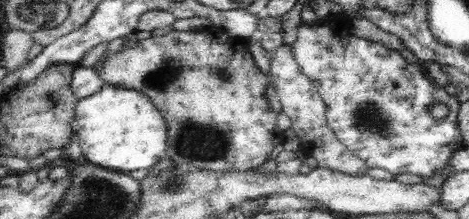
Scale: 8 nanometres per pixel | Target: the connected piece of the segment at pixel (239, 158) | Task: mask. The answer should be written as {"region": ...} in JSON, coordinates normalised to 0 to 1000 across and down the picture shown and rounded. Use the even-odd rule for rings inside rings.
{"region":[[[441,119],[420,132],[418,142],[369,132],[358,155],[348,155],[345,164],[322,164],[313,178],[288,192],[284,210],[271,210],[267,228],[245,237],[245,247],[232,256],[232,265],[222,269],[215,297],[217,320],[211,329],[211,342],[226,365],[228,384],[292,411],[326,461],[335,502],[348,525],[354,580],[358,584],[356,717],[373,735],[373,758],[380,763],[384,785],[399,785],[399,776],[414,772],[433,776],[435,763],[439,763],[441,776],[552,772],[552,758],[576,731],[578,699],[586,685],[586,667],[591,667],[591,658],[603,658],[608,639],[606,612],[591,584],[591,516],[582,511],[578,475],[574,470],[574,447],[565,438],[565,420],[569,420],[574,393],[574,356],[557,329],[557,311],[548,301],[533,233],[518,224],[516,187],[495,169],[467,119]]]}

